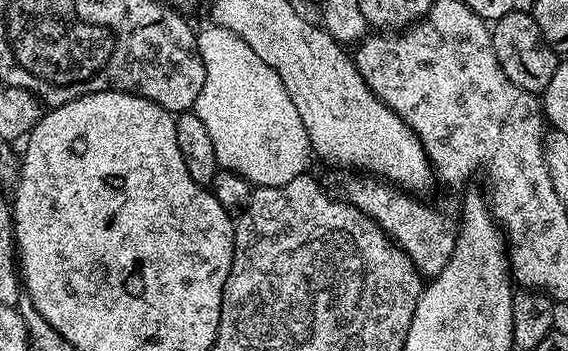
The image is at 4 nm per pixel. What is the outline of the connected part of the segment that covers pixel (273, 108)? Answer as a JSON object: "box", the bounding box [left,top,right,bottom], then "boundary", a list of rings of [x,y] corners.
{"box":[195,26,310,188],"boundary":[[[207,26],[200,28],[196,34],[196,45],[206,70],[206,82],[202,82],[202,94],[196,99],[195,114],[202,118],[202,126],[210,133],[214,142],[216,163],[221,169],[237,172],[241,178],[256,188],[277,188],[286,186],[286,182],[294,182],[294,178],[305,175],[309,171],[308,156],[310,145],[306,126],[302,126],[302,118],[298,118],[298,110],[294,102],[290,102],[290,94],[286,94],[286,86],[282,86],[282,78],[242,38],[230,30]]]}

